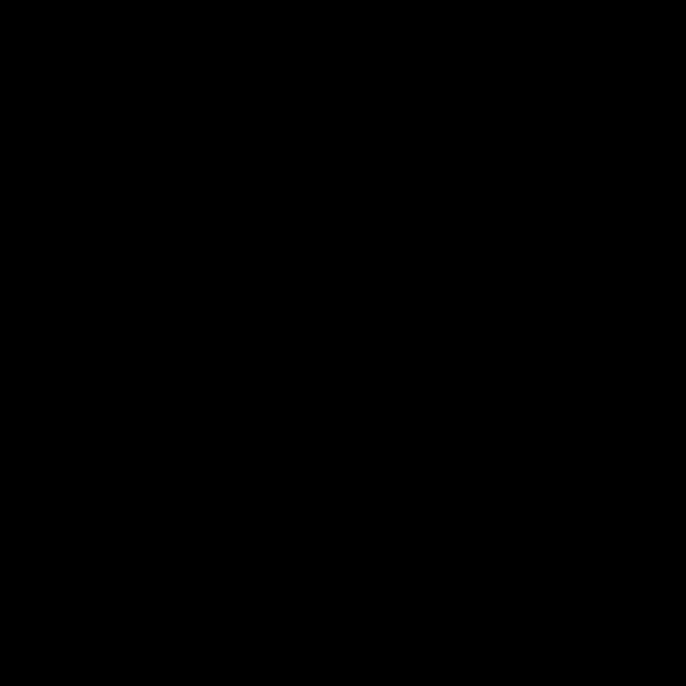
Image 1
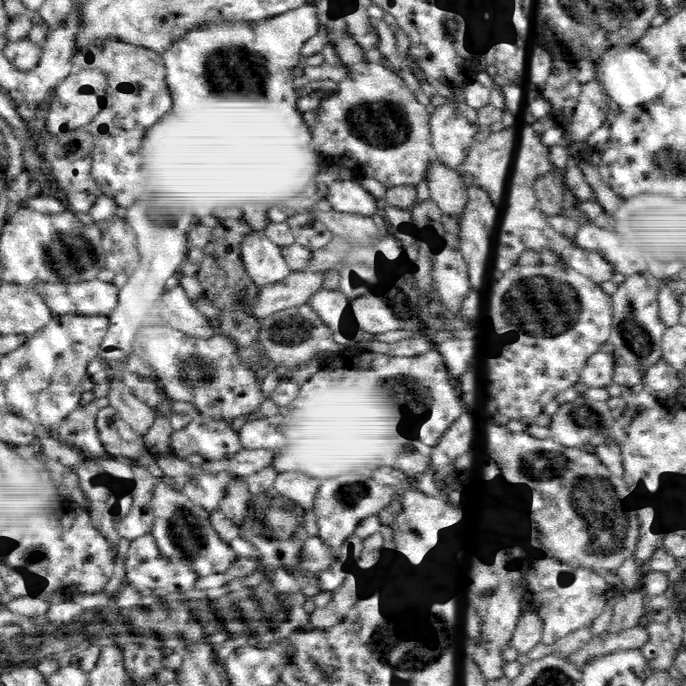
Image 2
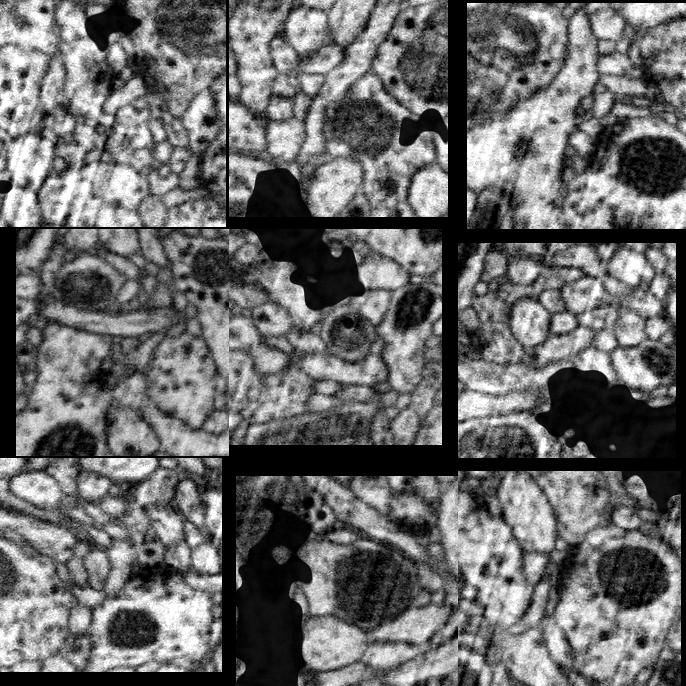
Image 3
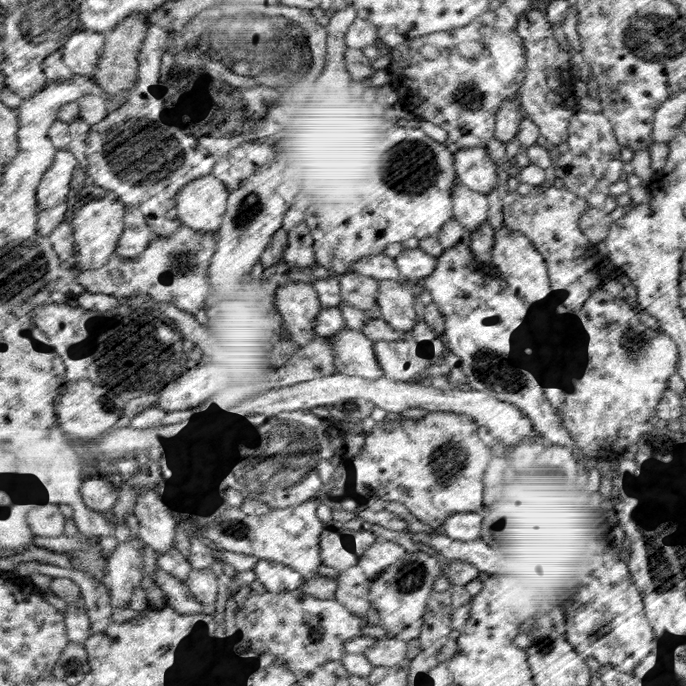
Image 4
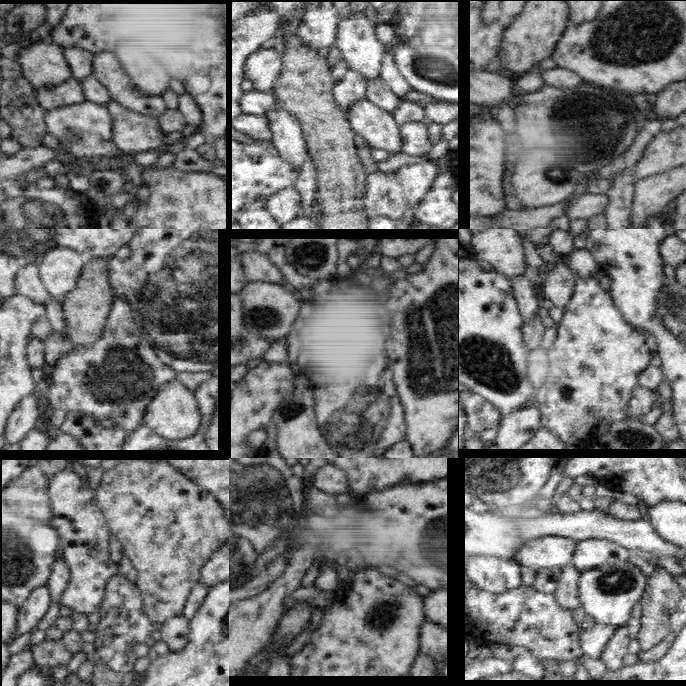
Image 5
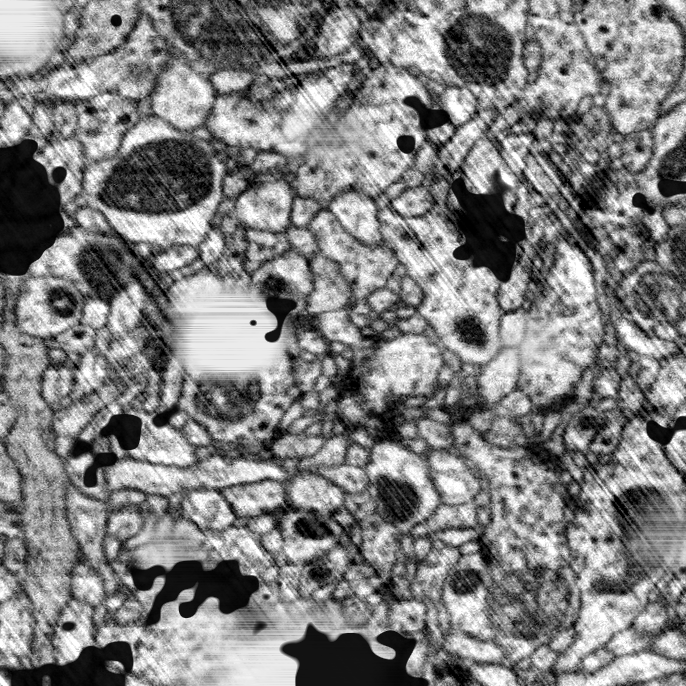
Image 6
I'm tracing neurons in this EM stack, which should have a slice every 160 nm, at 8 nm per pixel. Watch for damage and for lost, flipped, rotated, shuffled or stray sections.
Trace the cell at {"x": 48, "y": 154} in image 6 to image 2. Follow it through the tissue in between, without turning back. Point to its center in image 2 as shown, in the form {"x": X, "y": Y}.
{"x": 80, "y": 99}

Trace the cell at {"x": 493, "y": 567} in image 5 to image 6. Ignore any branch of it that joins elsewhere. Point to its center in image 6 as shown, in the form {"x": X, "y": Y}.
{"x": 208, "y": 509}

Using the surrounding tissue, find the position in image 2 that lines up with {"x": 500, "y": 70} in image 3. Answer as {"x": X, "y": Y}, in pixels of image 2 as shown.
{"x": 224, "y": 1}

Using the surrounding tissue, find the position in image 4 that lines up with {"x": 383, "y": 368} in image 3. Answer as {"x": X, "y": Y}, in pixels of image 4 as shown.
{"x": 393, "y": 622}

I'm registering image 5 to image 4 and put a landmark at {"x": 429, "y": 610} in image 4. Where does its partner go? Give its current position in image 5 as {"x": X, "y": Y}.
{"x": 650, "y": 606}

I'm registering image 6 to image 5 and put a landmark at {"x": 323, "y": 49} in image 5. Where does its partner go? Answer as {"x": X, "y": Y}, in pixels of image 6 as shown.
{"x": 58, "y": 412}

